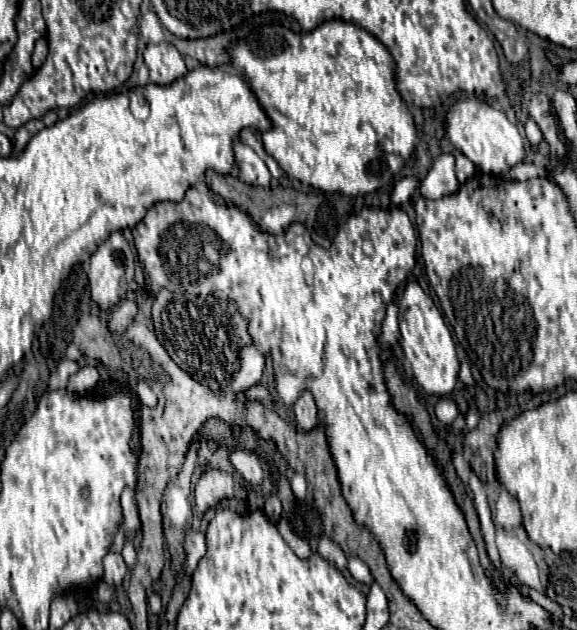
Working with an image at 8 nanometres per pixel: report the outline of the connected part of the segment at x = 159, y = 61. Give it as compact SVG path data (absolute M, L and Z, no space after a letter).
M150 43L144 51L144 63L150 69L150 81L156 85L168 85L188 73L182 55L170 43Z

